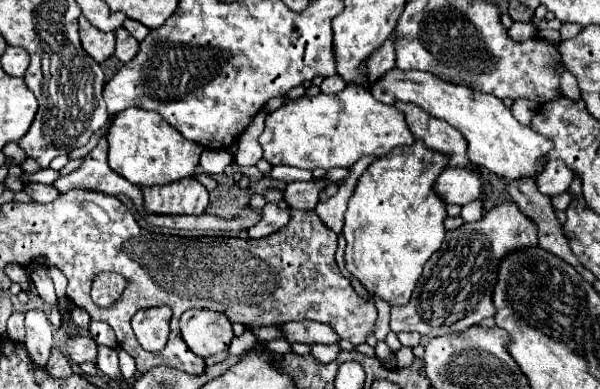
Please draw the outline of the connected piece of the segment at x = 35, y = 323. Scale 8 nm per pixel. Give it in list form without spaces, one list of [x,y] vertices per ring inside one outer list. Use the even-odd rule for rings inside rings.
[[[44,311],[26,313],[26,339],[24,339],[32,369],[44,369],[52,349],[52,329]]]

